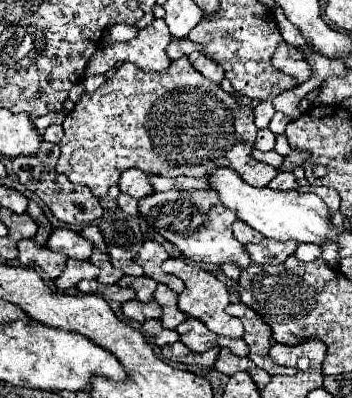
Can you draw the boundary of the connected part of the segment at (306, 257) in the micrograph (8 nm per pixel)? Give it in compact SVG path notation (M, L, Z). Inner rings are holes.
M300 244L296 250L296 258L304 260L304 262L312 262L322 258L322 248L316 244Z

